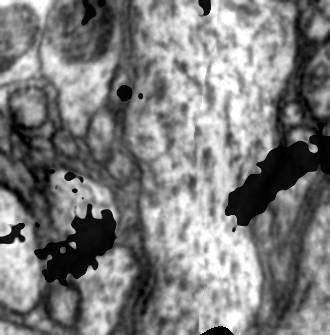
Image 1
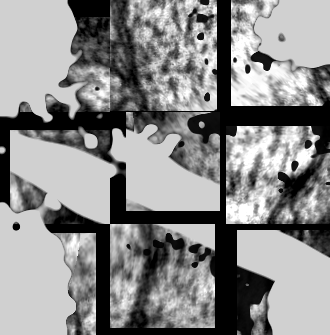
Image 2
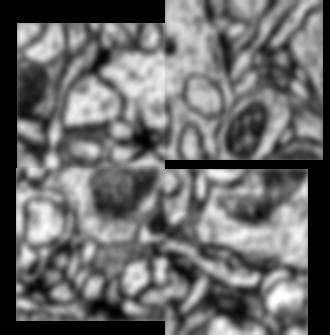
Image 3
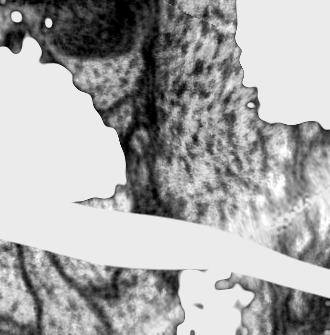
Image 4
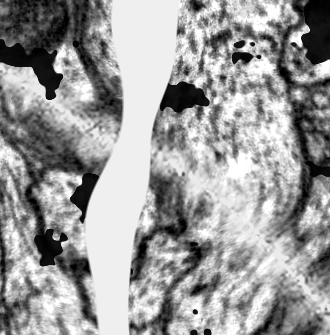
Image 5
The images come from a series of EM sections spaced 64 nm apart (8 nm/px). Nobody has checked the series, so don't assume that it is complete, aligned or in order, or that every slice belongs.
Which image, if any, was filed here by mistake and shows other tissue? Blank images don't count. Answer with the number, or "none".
3

